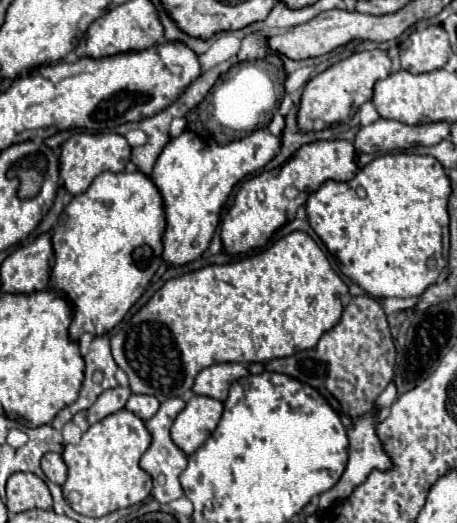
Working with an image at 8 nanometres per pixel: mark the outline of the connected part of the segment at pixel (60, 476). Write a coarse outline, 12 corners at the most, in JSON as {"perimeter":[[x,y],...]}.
{"perimeter":[[45,453],[41,469],[57,485],[67,479],[67,467],[59,453]]}

